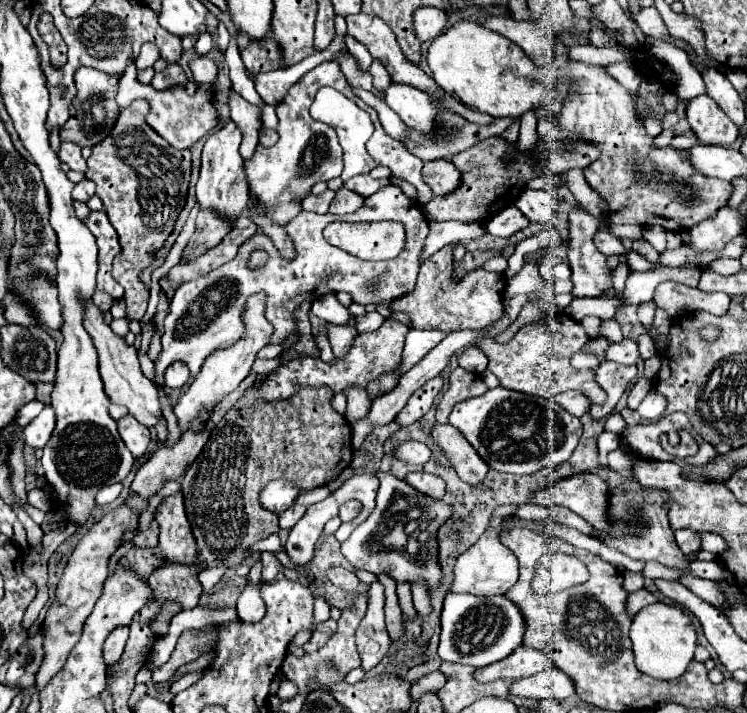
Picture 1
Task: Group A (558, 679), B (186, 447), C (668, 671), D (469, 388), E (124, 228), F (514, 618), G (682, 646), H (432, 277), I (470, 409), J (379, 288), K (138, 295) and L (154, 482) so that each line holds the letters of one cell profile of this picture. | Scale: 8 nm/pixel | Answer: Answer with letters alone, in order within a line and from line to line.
A
B L
C G
D
E K
F
H
I
J

